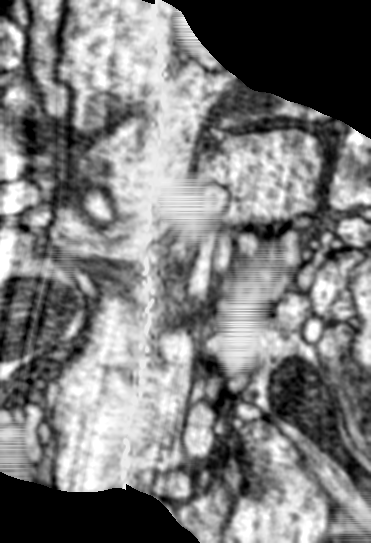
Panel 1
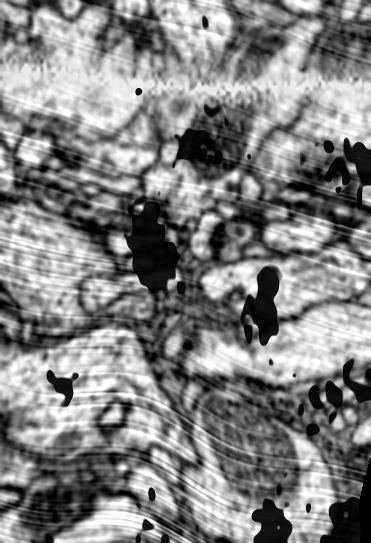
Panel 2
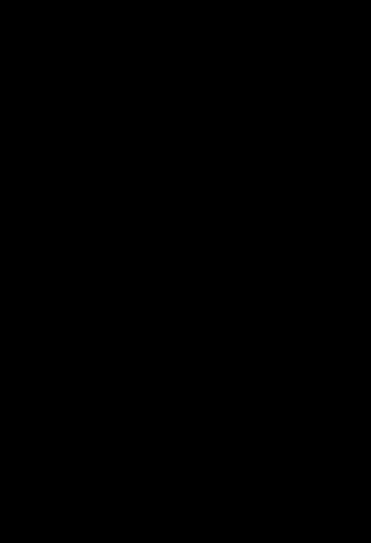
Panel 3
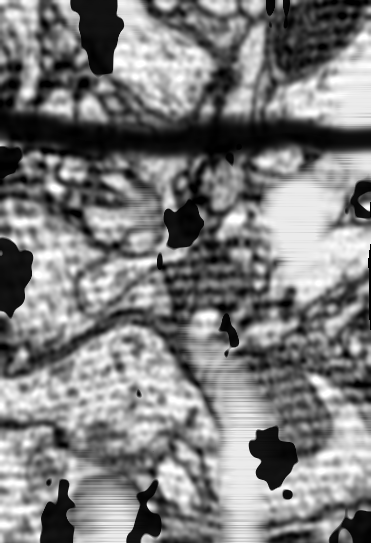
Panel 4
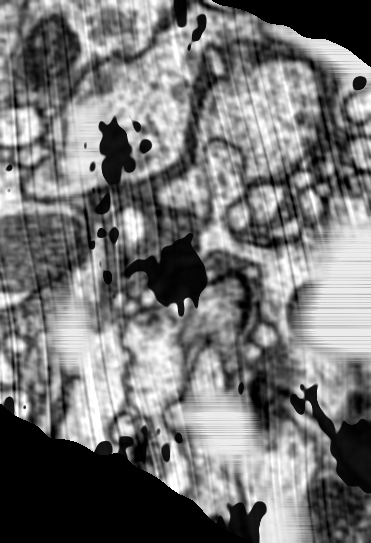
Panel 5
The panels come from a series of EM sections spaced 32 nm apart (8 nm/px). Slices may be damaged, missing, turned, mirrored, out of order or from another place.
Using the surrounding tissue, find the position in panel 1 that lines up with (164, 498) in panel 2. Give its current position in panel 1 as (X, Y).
(6, 205)

